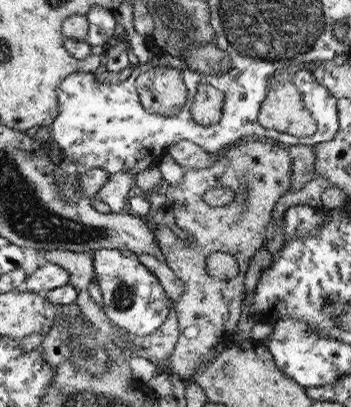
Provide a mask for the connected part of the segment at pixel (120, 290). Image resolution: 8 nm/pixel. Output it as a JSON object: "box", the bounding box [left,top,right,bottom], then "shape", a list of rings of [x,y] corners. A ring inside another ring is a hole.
{"box":[93,248,173,337],"shape":[[[120,248],[96,250],[93,258],[94,279],[97,280],[103,299],[102,309],[111,323],[133,336],[145,337],[157,331],[167,319],[173,304],[169,303],[158,278],[142,265],[141,258],[135,252]]]}

